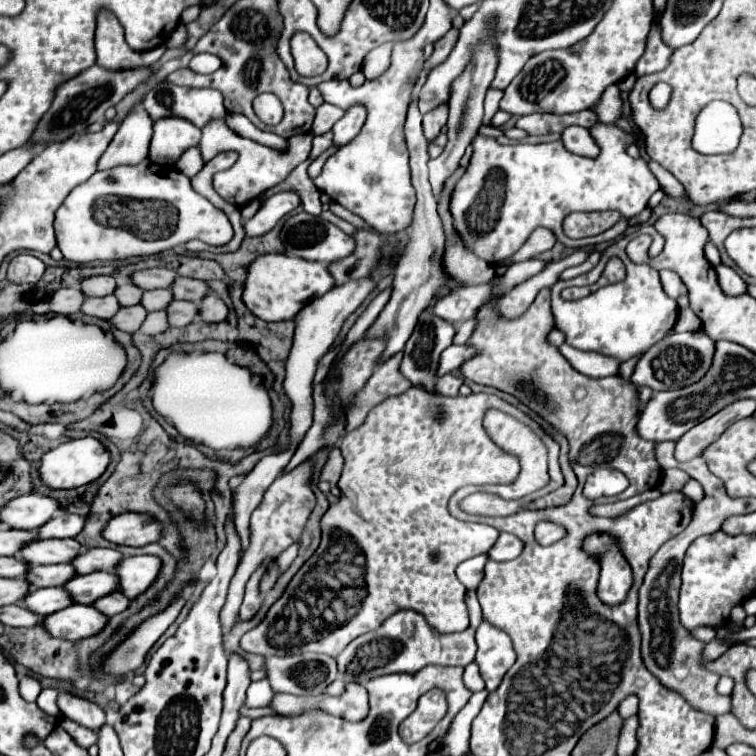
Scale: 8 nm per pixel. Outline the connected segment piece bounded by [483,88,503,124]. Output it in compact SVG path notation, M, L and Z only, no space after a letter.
M491 88L485 96L485 120L483 124L489 124L489 120L493 118L493 114L499 110L499 100L503 98L503 90L495 90Z

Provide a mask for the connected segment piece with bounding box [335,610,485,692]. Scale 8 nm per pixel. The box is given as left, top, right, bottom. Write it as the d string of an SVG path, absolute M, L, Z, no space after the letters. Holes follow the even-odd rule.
M407 610L407 612L393 614L393 618L387 618L387 622L381 628L355 638L335 660L337 660L339 678L347 684L349 682L365 684L371 678L377 678L383 674L393 674L393 672L413 674L429 664L466 666L463 682L469 690L478 692L485 688L485 683L476 662L473 661L475 652L477 652L477 644L475 644L473 628L467 628L465 632L439 636L439 632L435 632L435 630L431 630L431 626L427 626L427 622L421 614ZM467 664L469 665L467 666Z

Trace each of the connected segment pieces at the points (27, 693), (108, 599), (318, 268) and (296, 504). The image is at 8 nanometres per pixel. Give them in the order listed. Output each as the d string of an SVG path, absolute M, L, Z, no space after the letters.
M27 676L27 678L19 680L19 694L21 694L23 700L35 702L37 696L39 696L39 692L41 692L41 686L39 686L39 682L35 678Z
M111 592L111 594L107 594L107 596L103 596L103 598L99 598L95 604L93 604L93 608L97 608L101 614L105 614L105 616L113 616L113 614L119 614L119 612L123 612L127 606L129 606L129 598L125 598L121 592Z
M261 254L247 266L247 278L243 284L243 302L261 320L267 322L293 320L303 304L317 296L323 296L331 288L333 278L327 272L327 266L321 262L291 258L287 254Z
M303 462L301 466L293 468L287 474L281 474L265 492L263 502L255 508L255 512L251 514L251 524L249 524L249 546L243 552L243 558L239 560L239 566L231 578L229 584L229 592L227 592L227 600L221 608L221 626L223 630L231 630L237 622L237 614L239 614L239 606L243 602L243 590L245 584L249 580L249 576L263 564L263 560L267 558L277 558L285 548L289 548L295 540L299 540L305 522L315 506L315 494L309 488L309 476L311 476L311 462Z

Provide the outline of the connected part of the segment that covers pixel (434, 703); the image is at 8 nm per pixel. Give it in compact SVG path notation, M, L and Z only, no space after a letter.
M429 690L427 694L423 694L415 712L399 726L401 740L413 744L425 738L431 728L435 728L435 724L445 716L447 709L446 695L441 690Z

